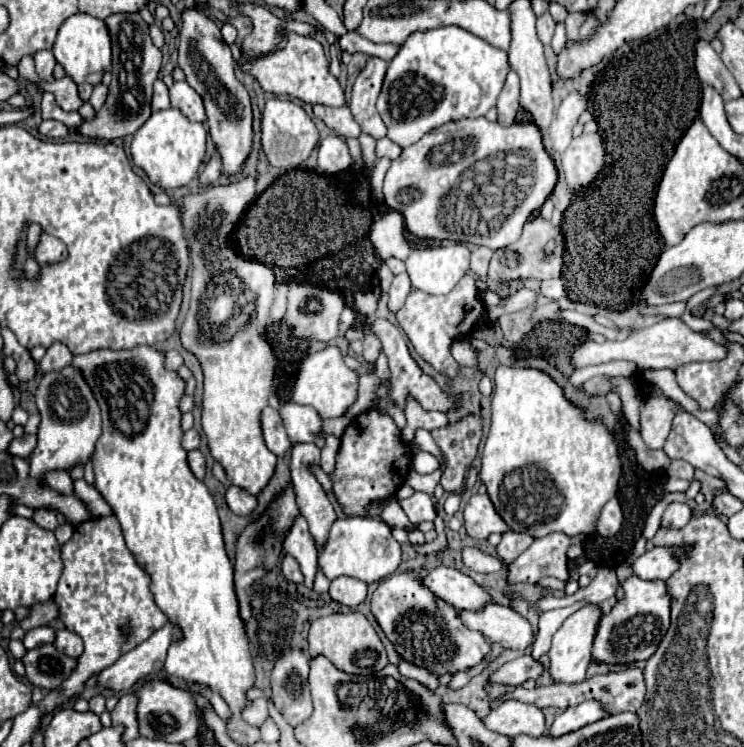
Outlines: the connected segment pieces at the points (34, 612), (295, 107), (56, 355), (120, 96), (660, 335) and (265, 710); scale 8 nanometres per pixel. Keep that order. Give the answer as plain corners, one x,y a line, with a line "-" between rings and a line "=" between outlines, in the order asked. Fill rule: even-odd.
53,600
41,602
41,604
35,604
35,606
29,608
29,614
19,622
19,626
27,632
27,630
31,630
31,628
51,624
57,616
59,616
59,610
57,610
57,606
55,606
=
271,98
265,102
261,142
263,142
263,152
271,166
287,168
287,166
301,164
311,154
311,150
317,146
317,140
319,140
319,132
313,120
307,116
307,112
299,104
287,98
=
55,342
47,348
45,356
39,362
41,372
45,374
45,372
51,372
51,370
61,370
61,368
71,364
71,358
73,358
73,354
67,350
67,346
63,346
61,342
=
111,14
105,20
105,26
111,34
111,50
113,50
113,80
109,84
107,102
95,112
93,118
83,120
77,128
69,128
69,132
77,132
91,140
115,140
133,134
139,130
147,118
151,116
151,96
153,82
157,80
161,68
161,50
153,46
149,38
147,22
137,14
=
665,318
649,328
635,330
631,332
625,340
615,340
615,342
581,342
573,354
571,354
571,364
573,368
585,368
591,364
605,364
609,360
629,360
635,362
639,368
679,368
689,362
701,362
701,360
721,360
725,358
727,350
725,346
709,340
701,332
691,330
687,324
681,322
681,318
=
257,698
251,706
247,706
243,710
243,718
245,722
249,722
251,726
261,726
269,716
269,704
267,704
267,698

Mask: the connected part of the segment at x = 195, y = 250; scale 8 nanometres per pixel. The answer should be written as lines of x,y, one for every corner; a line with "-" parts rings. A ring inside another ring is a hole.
241,178
181,200
185,208
181,218
193,260
191,306
181,326
181,344
197,356
203,368
201,426
209,452
223,466
231,486
241,486
253,496
267,486
277,464
277,456
263,442
259,422
259,414
275,390
277,374
275,352
263,336
275,296
275,274
261,262
239,256
229,236
255,198
255,180

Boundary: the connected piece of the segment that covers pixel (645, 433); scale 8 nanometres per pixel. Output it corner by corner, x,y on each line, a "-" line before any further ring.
655,396
641,404
641,418
639,418
639,430
643,442
657,450
665,444
665,438
671,430
671,420
675,412
679,410
679,404
667,396

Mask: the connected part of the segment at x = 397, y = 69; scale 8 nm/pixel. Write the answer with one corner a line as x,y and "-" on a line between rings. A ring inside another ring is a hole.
459,26
411,34
399,54
389,62
377,100
377,110
387,126
387,138
405,148
415,144
431,128
449,120
485,116
495,106
507,72
507,52

